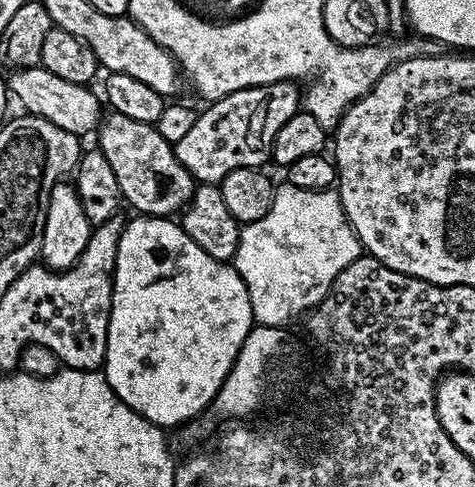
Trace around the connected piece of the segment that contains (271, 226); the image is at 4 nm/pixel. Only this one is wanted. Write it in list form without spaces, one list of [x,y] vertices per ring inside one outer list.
[[[283,183],[275,190],[269,215],[240,228],[233,264],[249,291],[249,303],[253,307],[255,321],[259,325],[283,327],[286,326],[286,321],[299,316],[302,318],[323,302],[337,275],[341,275],[341,271],[345,271],[345,267],[349,267],[349,263],[356,261],[359,256],[359,237],[347,222],[347,216],[343,214],[343,204],[334,188],[325,191],[301,191],[301,187]]]

